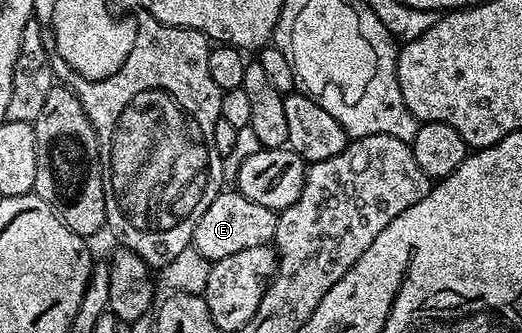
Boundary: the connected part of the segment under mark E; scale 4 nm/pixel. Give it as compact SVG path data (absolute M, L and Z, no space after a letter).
M237 190L228 191L219 192L214 202L206 206L206 214L198 218L198 226L192 235L191 247L210 262L230 258L230 254L238 254L238 250L250 250L250 246L271 245L276 239L277 213L250 201Z

